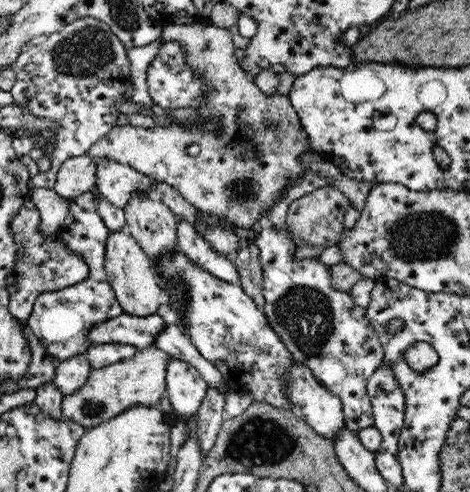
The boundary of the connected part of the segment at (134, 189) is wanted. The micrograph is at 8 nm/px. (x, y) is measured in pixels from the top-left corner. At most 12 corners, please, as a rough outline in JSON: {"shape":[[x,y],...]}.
{"shape":[[95,159],[95,185],[123,208],[153,196],[151,177],[112,159]]}

